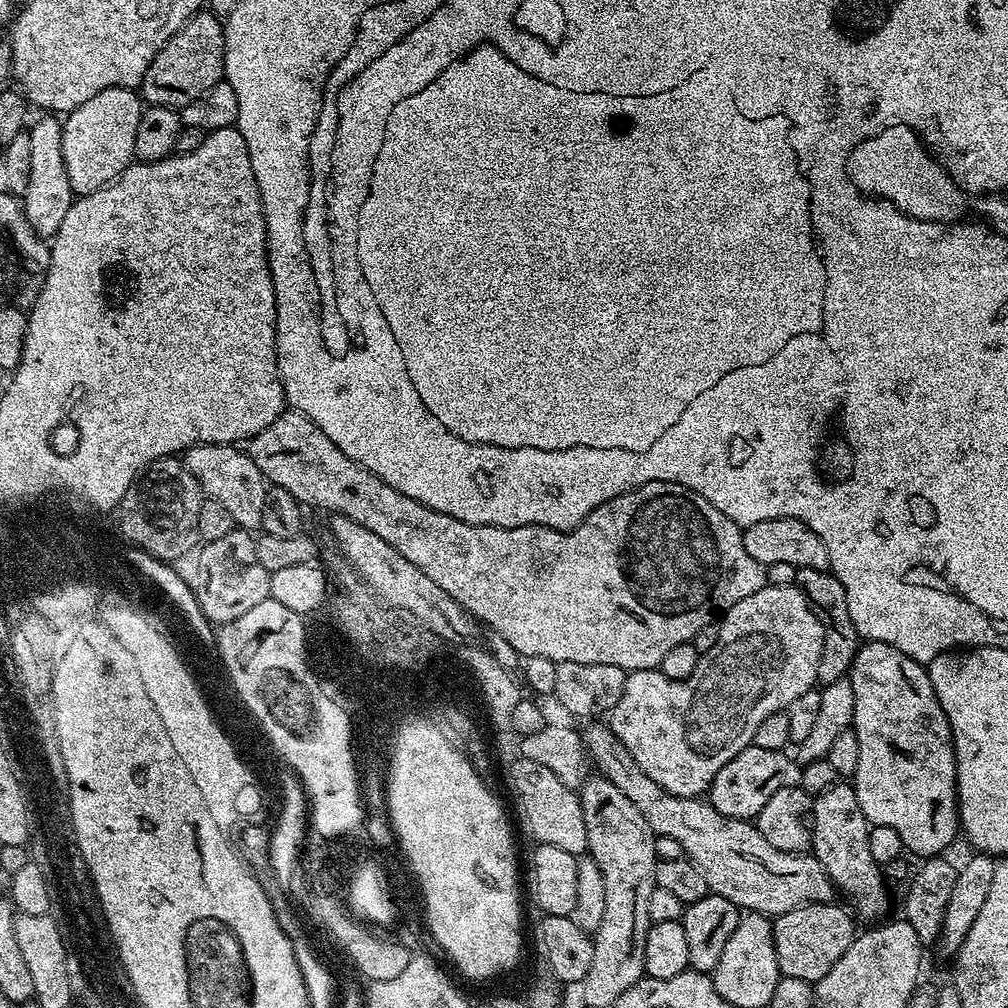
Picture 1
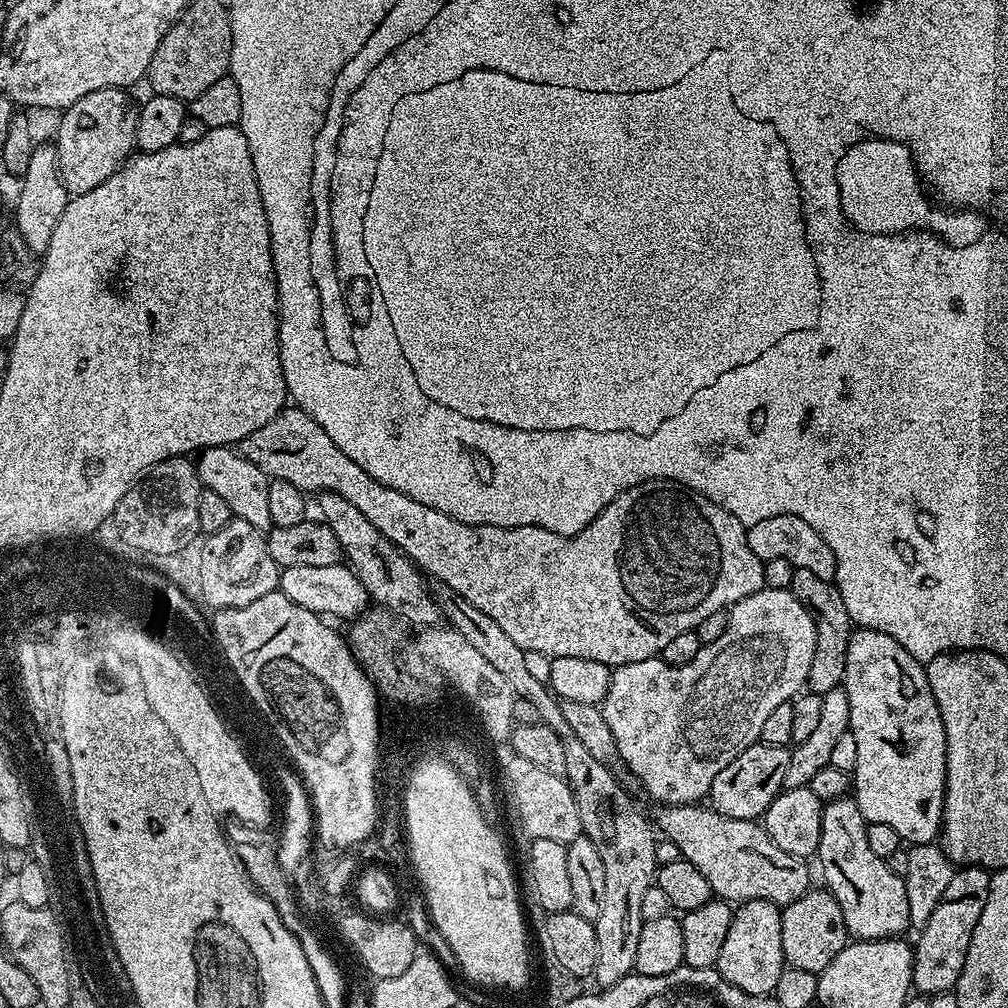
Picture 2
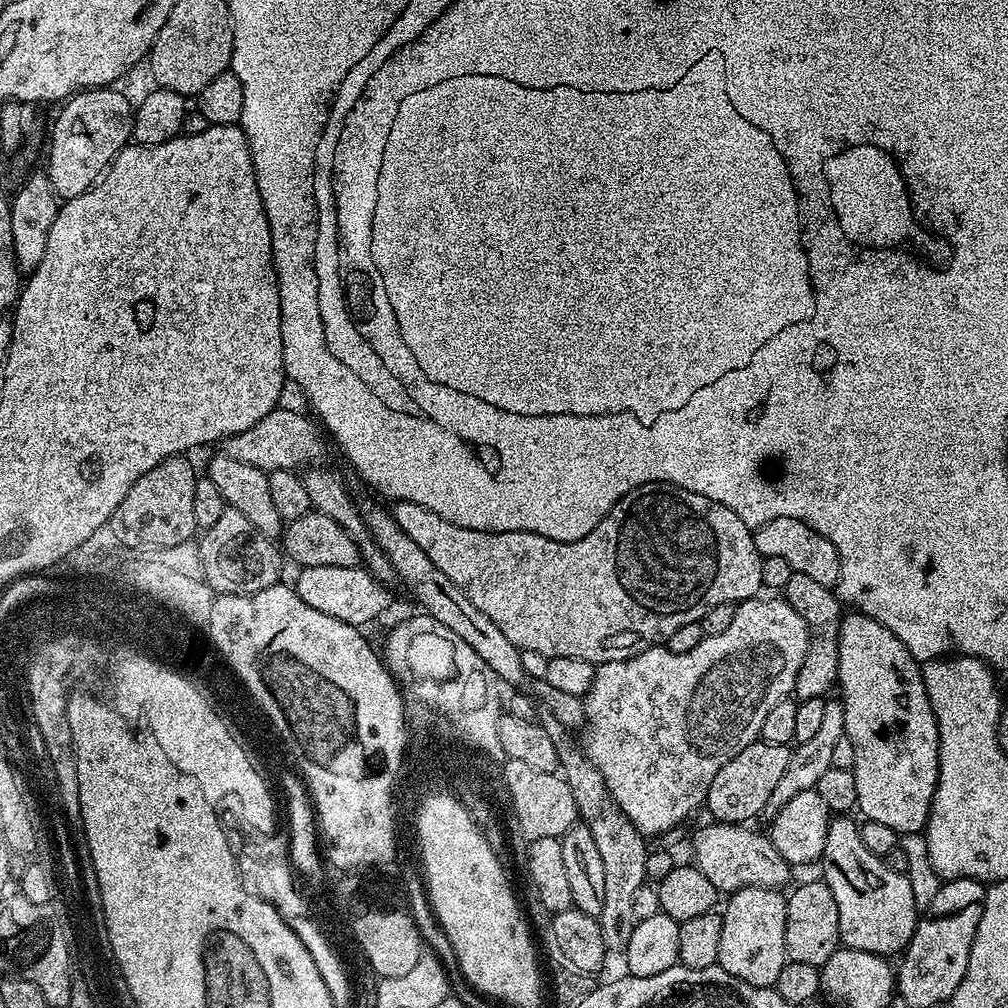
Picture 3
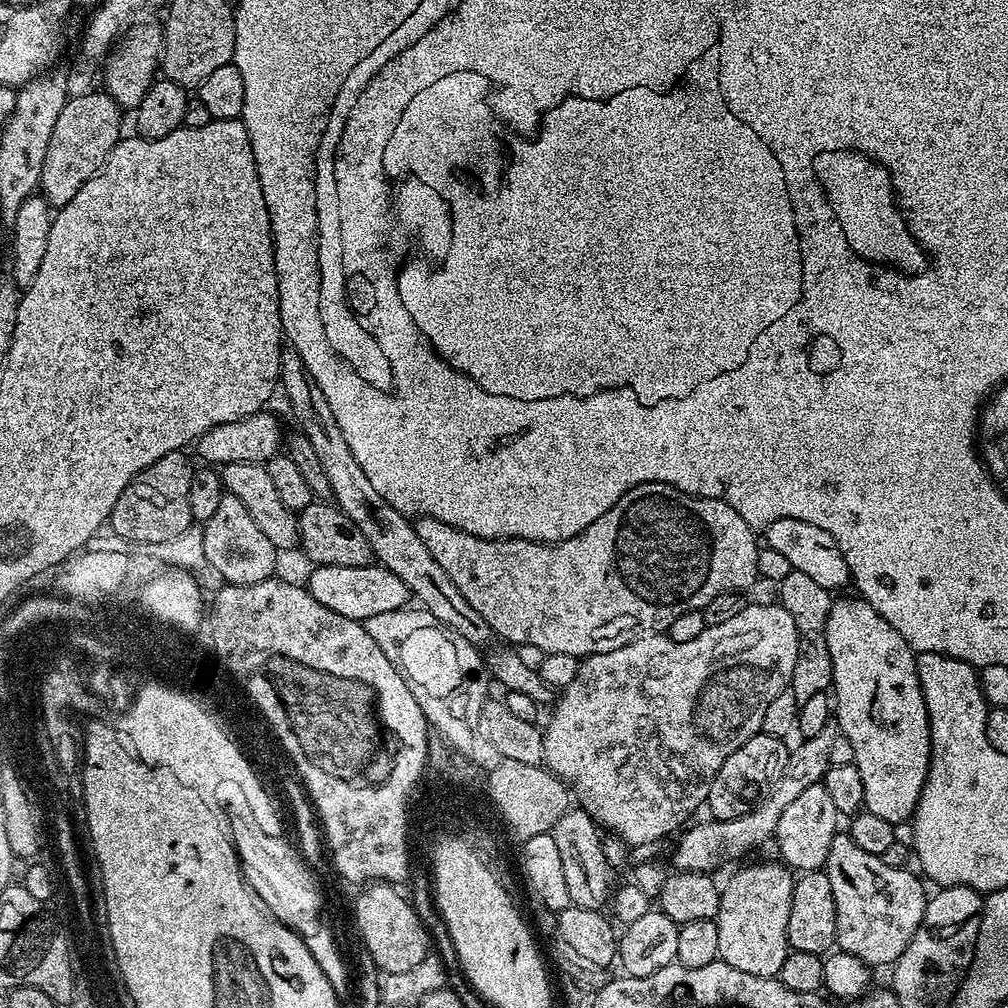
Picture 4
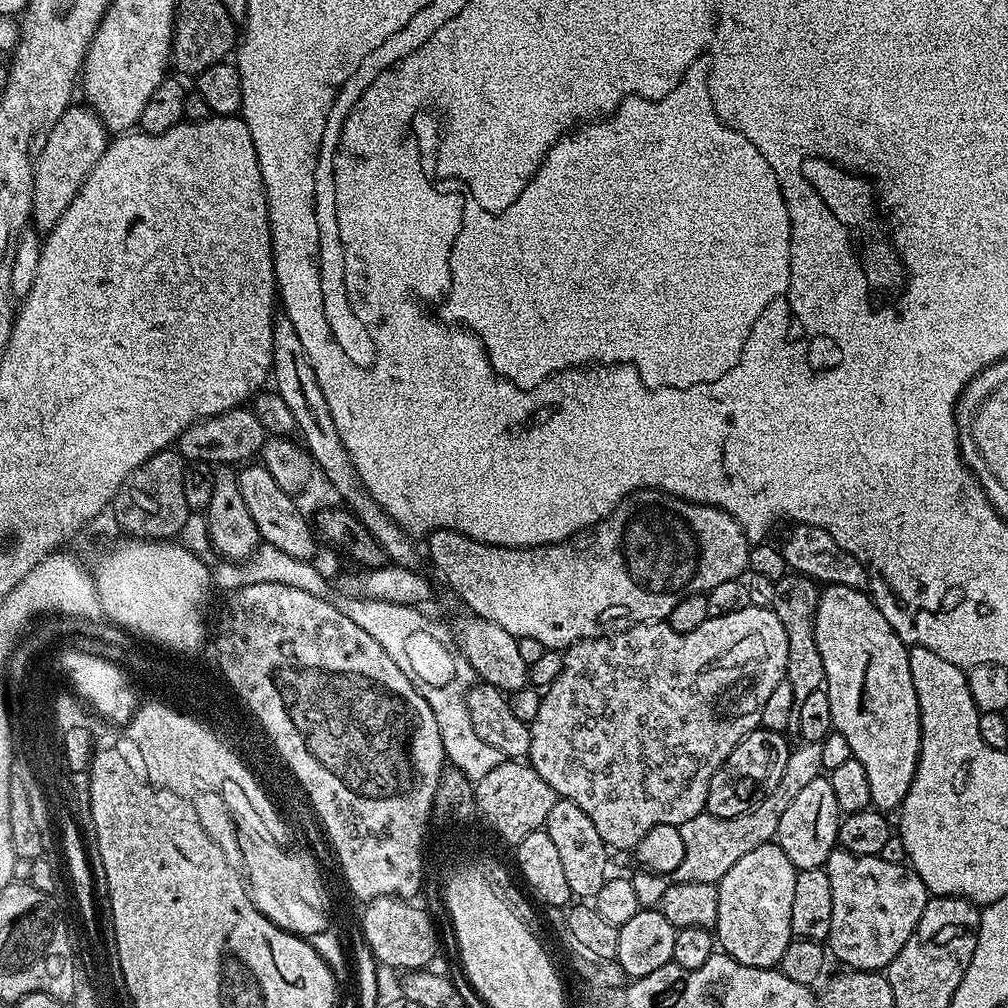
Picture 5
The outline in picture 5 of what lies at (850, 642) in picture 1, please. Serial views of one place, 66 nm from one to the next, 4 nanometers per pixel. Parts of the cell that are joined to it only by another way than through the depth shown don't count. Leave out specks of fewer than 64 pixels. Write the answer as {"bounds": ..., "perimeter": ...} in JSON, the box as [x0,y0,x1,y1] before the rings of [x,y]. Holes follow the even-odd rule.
{"bounds":[766,574,822,705],"perimeter":[[[795,574],[771,581],[770,588],[772,588],[772,593],[768,596],[766,608],[776,619],[784,634],[783,679],[790,682],[790,690],[794,690],[794,698],[799,705],[806,702],[806,698],[810,698],[810,694],[821,691],[822,688],[822,670],[812,637],[814,588],[813,585],[808,585],[802,577],[795,576]]]}

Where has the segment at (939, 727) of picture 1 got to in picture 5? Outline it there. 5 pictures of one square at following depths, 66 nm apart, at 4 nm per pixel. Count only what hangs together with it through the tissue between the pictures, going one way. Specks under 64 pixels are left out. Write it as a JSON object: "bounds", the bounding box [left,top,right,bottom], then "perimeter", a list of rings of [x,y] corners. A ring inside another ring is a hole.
{"bounds":[812,580,916,801],"perimeter":[[[824,580],[821,588],[817,587],[814,592],[812,603],[812,637],[814,638],[814,648],[818,654],[818,662],[822,670],[822,690],[830,702],[830,718],[835,732],[842,734],[846,742],[850,742],[853,757],[861,760],[870,770],[870,778],[874,782],[877,801],[895,801],[904,793],[904,787],[908,781],[908,776],[912,773],[912,763],[916,757],[916,699],[914,690],[910,686],[910,678],[906,674],[906,645],[894,634],[894,630],[882,618],[879,608],[876,607],[875,599],[869,593],[859,592],[857,588],[852,588],[846,582],[837,580]]]}

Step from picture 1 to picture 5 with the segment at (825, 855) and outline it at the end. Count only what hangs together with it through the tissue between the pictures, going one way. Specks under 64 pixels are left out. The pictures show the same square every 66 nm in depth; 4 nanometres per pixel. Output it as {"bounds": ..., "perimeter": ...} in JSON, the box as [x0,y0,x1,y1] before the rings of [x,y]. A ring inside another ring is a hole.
{"bounds":[822,854,930,972],"perimeter":[[[837,854],[828,861],[826,871],[832,887],[832,909],[822,939],[828,946],[829,957],[833,961],[841,960],[838,962],[845,968],[861,968],[871,972],[887,970],[894,958],[898,958],[902,946],[910,942],[910,934],[914,934],[918,922],[922,922],[930,903],[928,891],[907,863],[891,864],[879,856],[849,858]]]}

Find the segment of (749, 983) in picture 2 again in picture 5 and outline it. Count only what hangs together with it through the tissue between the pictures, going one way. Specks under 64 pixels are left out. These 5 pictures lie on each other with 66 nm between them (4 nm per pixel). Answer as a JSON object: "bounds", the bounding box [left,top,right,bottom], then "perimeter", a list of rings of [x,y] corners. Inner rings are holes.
{"bounds":[718,839,797,965],"perimeter":[[[779,839],[758,842],[754,850],[742,854],[742,858],[738,858],[734,866],[730,866],[726,878],[722,878],[722,882],[718,885],[720,893],[718,935],[724,943],[721,945],[750,964],[779,965],[786,954],[786,946],[790,946],[794,935],[794,886],[797,875],[796,863],[790,858],[790,854],[786,854]]]}

